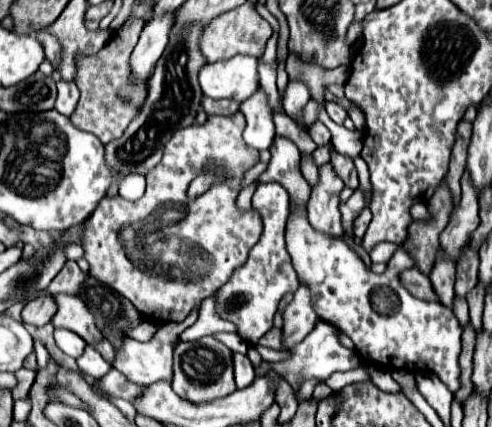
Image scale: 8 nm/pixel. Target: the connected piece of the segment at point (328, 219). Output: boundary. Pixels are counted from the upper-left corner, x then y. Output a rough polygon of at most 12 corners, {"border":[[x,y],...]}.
{"border":[[327,163],[311,189],[309,223],[341,237],[339,193],[345,187]]}

